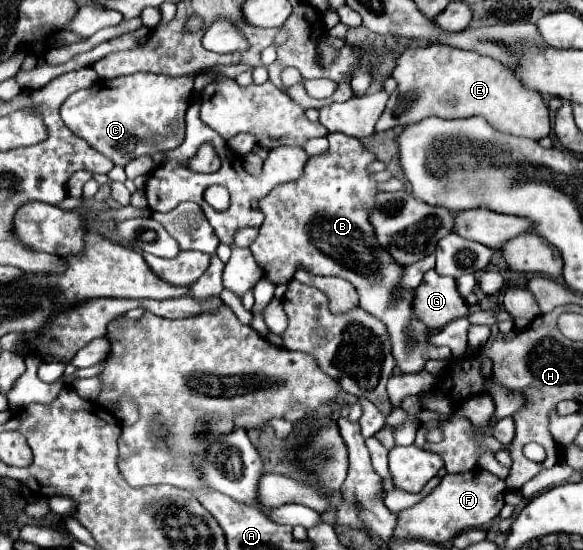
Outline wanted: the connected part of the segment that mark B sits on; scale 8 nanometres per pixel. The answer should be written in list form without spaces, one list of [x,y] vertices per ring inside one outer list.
[[[330,133],[330,147],[320,155],[310,155],[304,163],[304,173],[290,183],[276,185],[262,201],[260,211],[264,213],[264,223],[260,225],[256,241],[250,245],[250,251],[264,271],[264,277],[274,285],[284,285],[292,281],[296,267],[306,269],[312,275],[334,275],[350,281],[358,295],[360,307],[374,317],[382,319],[388,327],[392,341],[392,355],[402,373],[420,373],[424,363],[430,359],[448,359],[448,347],[432,347],[426,343],[428,329],[412,315],[412,291],[404,291],[402,301],[394,301],[398,295],[398,281],[402,275],[402,267],[392,263],[392,257],[376,243],[372,235],[372,227],[368,223],[368,207],[372,207],[372,199],[376,197],[376,181],[370,179],[366,167],[374,161],[374,155],[368,153],[362,143],[344,133]]]

